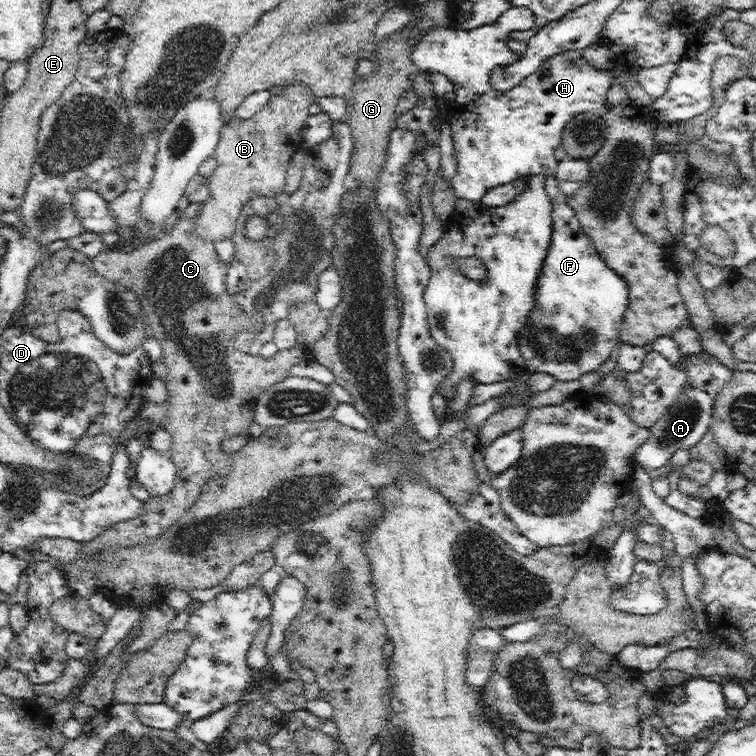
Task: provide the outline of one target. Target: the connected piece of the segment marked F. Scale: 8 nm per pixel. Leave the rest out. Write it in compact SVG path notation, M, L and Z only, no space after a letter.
M551 181L547 190L553 205L552 239L536 285L536 306L519 334L519 351L531 374L545 372L557 380L576 380L587 372L599 370L601 364L615 356L616 346L620 344L619 332L629 306L628 283L600 258L559 186Z

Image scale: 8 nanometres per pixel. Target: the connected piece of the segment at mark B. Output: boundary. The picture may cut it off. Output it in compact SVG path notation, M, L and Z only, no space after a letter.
M292 83L283 87L279 95L272 95L268 104L259 110L252 118L246 120L238 117L232 118L221 128L219 141L213 155L217 161L215 172L207 180L209 183L209 198L204 202L198 218L194 219L195 230L205 242L214 244L234 236L236 220L244 205L257 197L275 198L284 192L286 176L292 154L303 148L303 138L296 138L301 134L302 126L310 114L308 110L316 103L317 96L310 91L310 87L302 83Z

